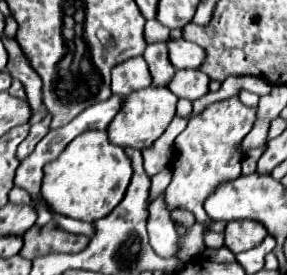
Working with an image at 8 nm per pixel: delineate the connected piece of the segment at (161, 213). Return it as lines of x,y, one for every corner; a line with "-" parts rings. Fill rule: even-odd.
160,193
148,207
148,237
152,249
160,257
172,257
178,251
178,233
174,229
170,211
166,209
164,193

